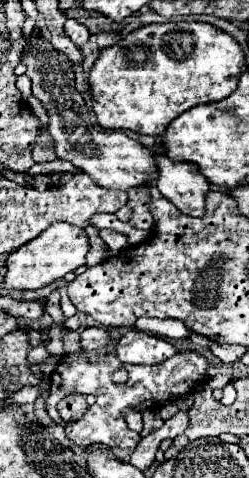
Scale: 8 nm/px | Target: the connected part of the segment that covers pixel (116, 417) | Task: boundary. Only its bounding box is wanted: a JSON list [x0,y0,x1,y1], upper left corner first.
[46,348,206,462]

